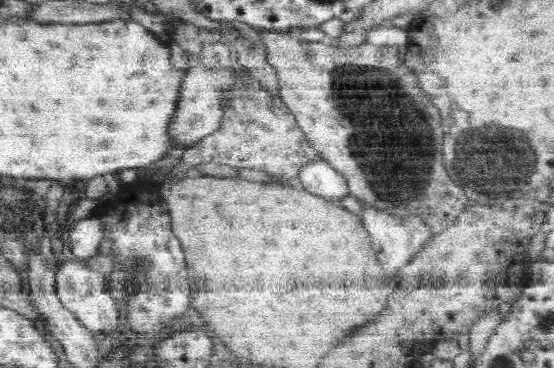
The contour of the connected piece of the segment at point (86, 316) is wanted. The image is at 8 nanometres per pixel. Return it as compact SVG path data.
M73 258L63 261L54 270L55 293L60 304L94 333L111 334L119 323L119 305L107 289L104 274L93 271L88 266L87 260Z

